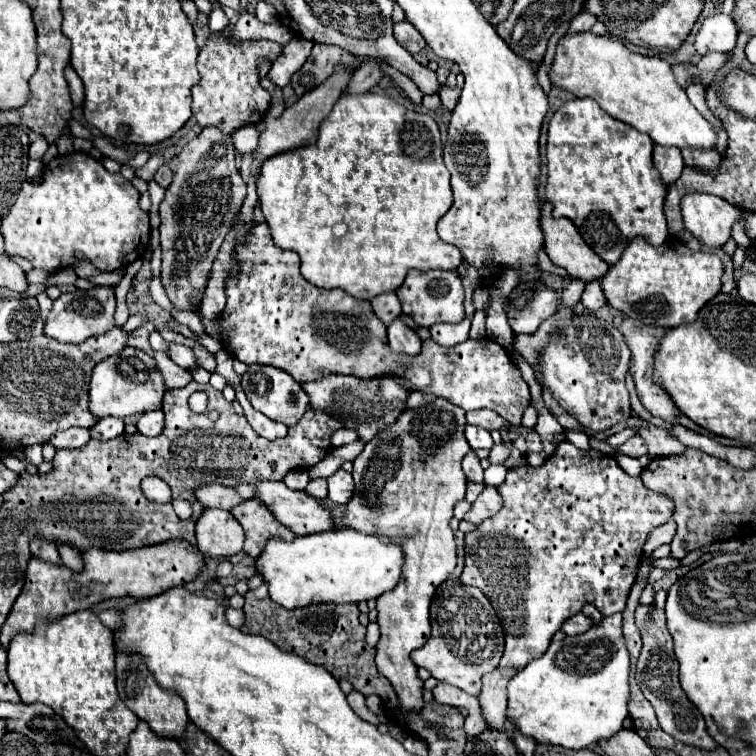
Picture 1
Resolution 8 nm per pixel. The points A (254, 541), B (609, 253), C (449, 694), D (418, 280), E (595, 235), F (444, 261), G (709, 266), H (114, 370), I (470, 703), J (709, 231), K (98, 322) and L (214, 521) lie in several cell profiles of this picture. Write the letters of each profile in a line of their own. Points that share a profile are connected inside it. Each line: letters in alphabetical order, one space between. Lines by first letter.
A
B E
C I
D
F
G
H
J
K
L

